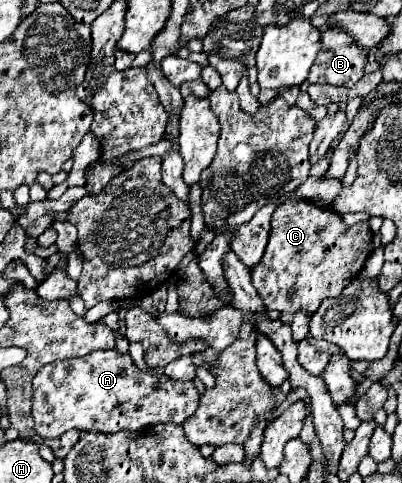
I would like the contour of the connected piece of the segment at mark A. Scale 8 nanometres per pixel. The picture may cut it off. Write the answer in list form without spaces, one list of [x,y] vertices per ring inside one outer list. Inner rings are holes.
[[[116,349],[48,363],[36,373],[32,389],[34,429],[46,439],[56,439],[70,429],[116,433],[122,429],[136,431],[156,423],[180,425],[184,417],[196,411],[200,397],[192,381],[172,381],[166,375],[140,371],[130,355],[122,355]]]

